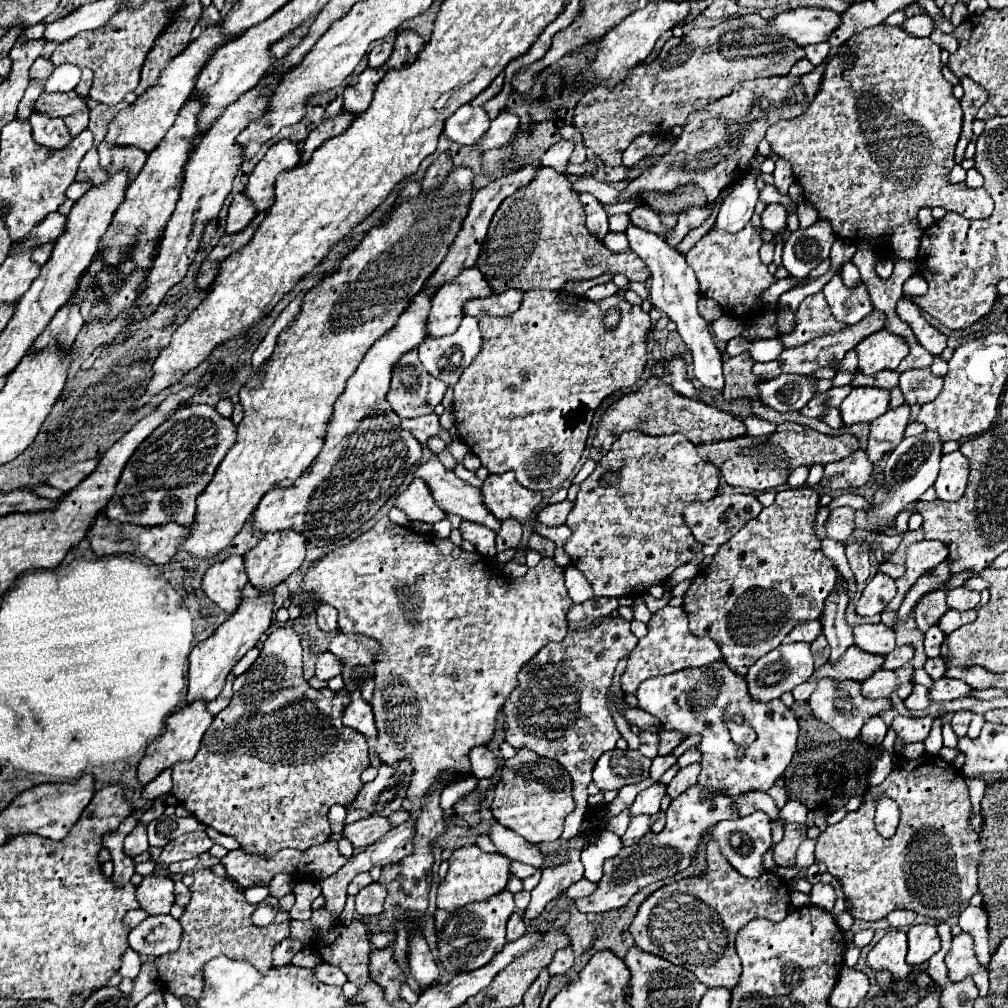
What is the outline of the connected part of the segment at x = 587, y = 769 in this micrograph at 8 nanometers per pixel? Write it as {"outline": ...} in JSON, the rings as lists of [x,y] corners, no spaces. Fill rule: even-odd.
{"outline":[[[605,617],[599,625],[587,627],[585,631],[571,631],[571,627],[567,627],[567,635],[561,643],[549,643],[547,647],[543,647],[531,661],[527,661],[517,677],[517,687],[515,691],[511,691],[511,695],[507,697],[507,701],[503,703],[503,719],[505,719],[505,741],[509,745],[513,745],[515,749],[527,747],[531,751],[535,751],[541,757],[559,761],[571,775],[573,779],[573,795],[575,795],[575,811],[565,819],[563,825],[563,833],[561,839],[557,841],[557,845],[565,845],[569,839],[579,835],[579,827],[587,815],[587,785],[591,783],[591,769],[595,765],[595,759],[599,759],[599,755],[603,755],[605,751],[615,749],[617,739],[621,737],[615,721],[609,713],[607,701],[605,701],[605,693],[607,687],[611,685],[613,679],[613,671],[617,667],[617,661],[625,655],[629,655],[637,645],[635,635],[629,631],[629,621],[623,617]]]}

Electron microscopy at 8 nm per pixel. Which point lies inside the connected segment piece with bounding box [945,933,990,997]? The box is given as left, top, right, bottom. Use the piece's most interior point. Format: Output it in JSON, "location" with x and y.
{"location":[961,961]}

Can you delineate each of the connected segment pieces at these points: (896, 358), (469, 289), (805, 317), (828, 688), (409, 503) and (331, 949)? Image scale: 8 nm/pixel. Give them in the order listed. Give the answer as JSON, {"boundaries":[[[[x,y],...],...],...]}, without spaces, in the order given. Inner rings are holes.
{"boundaries":[[[[883,329],[875,335],[869,335],[857,345],[859,369],[867,375],[873,375],[883,369],[897,369],[903,357],[909,355],[909,347],[903,337]]],[[[477,267],[461,271],[457,277],[439,287],[431,301],[427,331],[431,337],[451,335],[463,319],[463,303],[473,297],[491,295],[491,287]]],[[[821,293],[807,297],[795,311],[795,331],[791,335],[781,335],[781,341],[785,347],[797,347],[807,341],[811,341],[817,335],[839,331],[845,327],[845,323],[839,323],[833,319],[827,301]]],[[[819,679],[817,689],[811,693],[809,697],[809,707],[813,711],[813,715],[821,721],[825,721],[829,727],[833,727],[841,737],[845,739],[855,739],[863,727],[863,723],[873,717],[879,715],[881,711],[891,709],[891,699],[867,699],[861,693],[861,683],[857,681],[847,681],[841,679],[841,683],[837,679]]],[[[413,479],[411,485],[397,497],[395,505],[403,509],[411,521],[423,521],[423,523],[435,525],[437,521],[447,517],[447,513],[435,503],[423,479]]],[[[291,919],[289,921],[289,929],[291,929],[291,935],[289,939],[293,941],[301,941],[303,943],[303,949],[311,949],[315,951],[323,963],[329,963],[329,965],[335,965],[339,967],[353,985],[357,987],[363,987],[367,983],[367,963],[369,963],[369,953],[371,953],[371,931],[369,927],[365,925],[365,921],[361,919],[353,919],[349,925],[333,925],[329,931],[317,931],[311,923],[311,919],[307,921],[297,921],[297,919]]]]}

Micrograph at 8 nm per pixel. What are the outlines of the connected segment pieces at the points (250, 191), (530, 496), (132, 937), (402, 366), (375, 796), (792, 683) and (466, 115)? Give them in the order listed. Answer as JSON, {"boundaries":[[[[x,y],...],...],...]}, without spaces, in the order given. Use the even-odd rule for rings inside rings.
{"boundaries":[[[[283,139],[271,145],[265,157],[255,165],[253,173],[249,175],[249,183],[245,193],[253,199],[257,211],[267,211],[273,203],[275,195],[275,179],[281,171],[289,171],[301,161],[301,153],[295,143]]],[[[511,473],[489,475],[483,481],[481,493],[485,505],[501,521],[507,517],[515,517],[523,523],[529,515],[535,515],[541,503],[541,493],[521,487]]],[[[171,915],[147,917],[129,933],[129,947],[141,955],[159,957],[181,943],[181,923]]],[[[413,349],[395,365],[387,401],[399,417],[419,417],[431,413],[441,403],[445,389],[443,381],[423,371],[417,349]]],[[[399,759],[395,763],[381,763],[373,781],[365,783],[351,809],[367,809],[371,815],[389,817],[405,799],[411,783],[411,761]]],[[[783,641],[779,647],[775,647],[773,651],[769,651],[767,655],[763,655],[761,659],[755,661],[755,665],[749,669],[747,677],[747,685],[751,689],[751,695],[759,701],[771,701],[781,697],[785,691],[793,691],[799,683],[807,681],[813,675],[813,655],[807,643],[791,643],[791,641]]],[[[463,105],[445,121],[443,135],[459,145],[475,145],[489,125],[491,123],[483,107]]]]}

